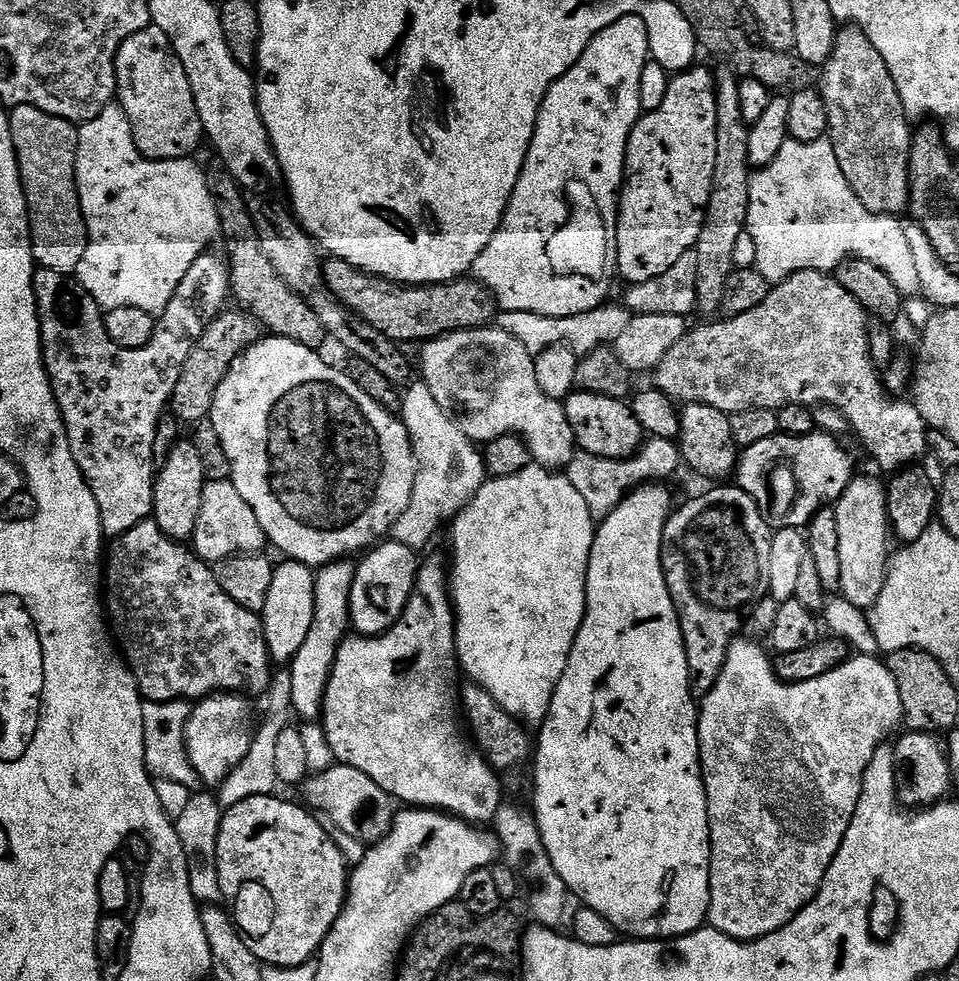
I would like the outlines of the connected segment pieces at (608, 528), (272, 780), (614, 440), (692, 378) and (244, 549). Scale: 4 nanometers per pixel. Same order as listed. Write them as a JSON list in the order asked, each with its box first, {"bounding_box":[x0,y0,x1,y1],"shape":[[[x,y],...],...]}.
[{"bounding_box":[531,482,712,940],"shape":[[[649,482],[633,490],[611,514],[599,521],[594,546],[590,550],[590,566],[586,578],[586,614],[582,626],[574,638],[566,670],[554,690],[548,717],[539,725],[540,740],[534,744],[534,764],[536,773],[532,776],[531,811],[536,817],[536,825],[542,834],[546,854],[558,870],[571,895],[579,898],[581,905],[606,918],[617,933],[638,940],[674,940],[697,932],[705,927],[710,906],[710,862],[712,861],[712,839],[708,821],[708,799],[704,789],[704,775],[700,765],[700,739],[698,738],[698,704],[692,695],[692,685],[688,683],[686,650],[678,614],[666,586],[662,570],[662,538],[664,524],[673,511],[672,492],[660,482]]]},{"bounding_box":[218,671,294,810],"shape":[[[277,671],[272,678],[272,684],[266,693],[268,709],[264,712],[264,725],[255,729],[250,750],[246,750],[246,758],[234,766],[234,770],[218,786],[218,799],[221,809],[227,810],[238,806],[238,802],[246,802],[246,798],[258,798],[270,796],[277,791],[280,779],[278,770],[274,767],[276,747],[278,746],[278,734],[289,727],[294,720],[292,695],[294,694],[294,682],[291,671]]]},{"bounding_box":[563,390,646,460],"shape":[[[576,390],[563,401],[563,406],[566,418],[574,430],[576,447],[581,452],[611,460],[623,460],[633,455],[646,439],[638,418],[634,418],[631,403]]]},{"bounding_box":[654,270,930,474],"shape":[[[802,270],[795,272],[790,278],[786,278],[782,283],[775,285],[769,291],[766,302],[762,302],[762,306],[758,306],[754,310],[746,310],[746,314],[738,314],[737,316],[729,316],[727,318],[717,319],[715,322],[704,322],[701,328],[685,331],[682,342],[678,342],[670,349],[670,354],[666,354],[666,358],[662,358],[662,362],[658,362],[654,373],[655,391],[665,392],[668,399],[673,402],[683,402],[684,404],[705,404],[714,410],[722,410],[726,413],[745,412],[751,408],[771,408],[779,410],[786,406],[794,406],[795,404],[807,404],[809,406],[828,405],[838,409],[846,419],[848,419],[849,429],[858,439],[864,443],[864,448],[870,455],[876,459],[876,464],[880,468],[885,468],[888,474],[895,473],[897,470],[907,469],[909,466],[917,463],[916,459],[923,454],[928,448],[928,436],[930,437],[930,429],[924,423],[922,414],[918,414],[915,404],[908,398],[897,398],[889,393],[884,387],[884,381],[881,373],[876,368],[871,358],[871,342],[869,340],[870,333],[870,317],[865,312],[863,306],[858,302],[858,298],[854,298],[854,294],[850,294],[850,290],[844,289],[837,282],[835,275],[827,272],[815,272],[814,270]]]},{"bounding_box":[190,479,269,566],"shape":[[[231,479],[208,480],[202,494],[202,510],[198,510],[198,526],[194,526],[190,544],[197,556],[209,566],[231,556],[260,554],[269,543],[268,535],[262,530],[262,522],[258,522],[250,502],[238,494]]]}]

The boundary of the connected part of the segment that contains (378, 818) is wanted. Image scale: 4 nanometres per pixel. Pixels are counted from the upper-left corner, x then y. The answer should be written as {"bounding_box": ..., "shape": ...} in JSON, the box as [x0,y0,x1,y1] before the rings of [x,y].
{"bounding_box":[302,762,394,846],"shape":[[[336,762],[324,772],[309,775],[302,785],[302,791],[305,800],[303,803],[313,813],[325,812],[332,819],[332,828],[350,834],[350,838],[365,846],[378,843],[391,829],[394,809],[392,810],[393,801],[389,793],[382,791],[378,782],[366,778],[362,770],[354,770],[354,766]]]}

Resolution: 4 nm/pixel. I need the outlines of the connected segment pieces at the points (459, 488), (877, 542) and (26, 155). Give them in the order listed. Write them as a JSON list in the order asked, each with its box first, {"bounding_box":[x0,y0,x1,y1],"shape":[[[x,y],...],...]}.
[{"bounding_box":[390,399,486,550],"shape":[[[425,399],[424,413],[420,416],[420,440],[413,443],[412,453],[416,459],[416,477],[414,478],[414,494],[410,494],[410,506],[406,506],[406,514],[394,522],[390,536],[402,546],[410,546],[414,550],[421,550],[436,536],[440,527],[456,519],[456,515],[467,506],[484,485],[486,473],[484,470],[483,451],[472,441],[463,427],[460,428],[449,413],[434,399]]]},{"bounding_box":[836,475,890,610],"shape":[[[857,475],[846,486],[846,490],[836,501],[838,514],[838,559],[842,562],[842,578],[840,579],[839,595],[846,602],[853,603],[858,609],[867,610],[878,602],[878,594],[882,594],[882,586],[886,582],[890,547],[890,525],[888,522],[888,493],[883,483],[879,484],[872,476]]]},{"bounding_box":[8,106,88,277],"shape":[[[34,106],[11,109],[8,121],[20,181],[26,194],[32,257],[39,267],[75,277],[78,262],[82,262],[82,254],[86,254],[88,245],[88,231],[76,185],[76,151],[80,137],[77,125]]]}]

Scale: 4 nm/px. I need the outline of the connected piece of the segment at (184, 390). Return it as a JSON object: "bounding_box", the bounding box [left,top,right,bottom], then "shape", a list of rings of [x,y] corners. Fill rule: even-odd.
{"bounding_box":[170,310,262,426],"shape":[[[225,310],[209,322],[202,338],[198,338],[194,350],[190,350],[190,358],[186,358],[182,374],[178,374],[178,386],[174,386],[170,412],[185,425],[195,426],[198,421],[211,417],[214,394],[218,386],[222,386],[222,378],[226,378],[234,358],[241,356],[251,344],[257,344],[262,338],[260,323],[246,311],[235,311]]]}

